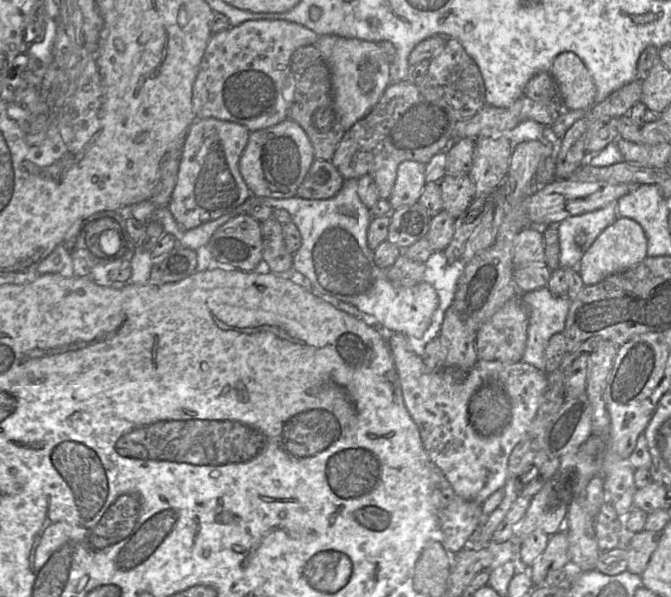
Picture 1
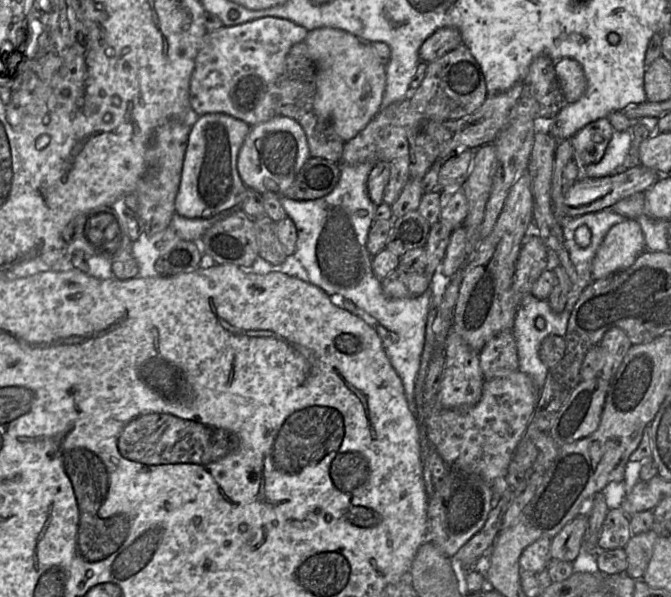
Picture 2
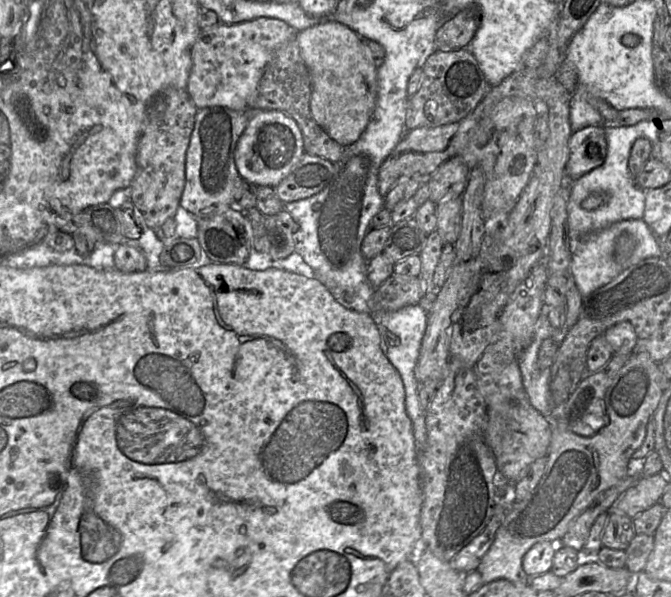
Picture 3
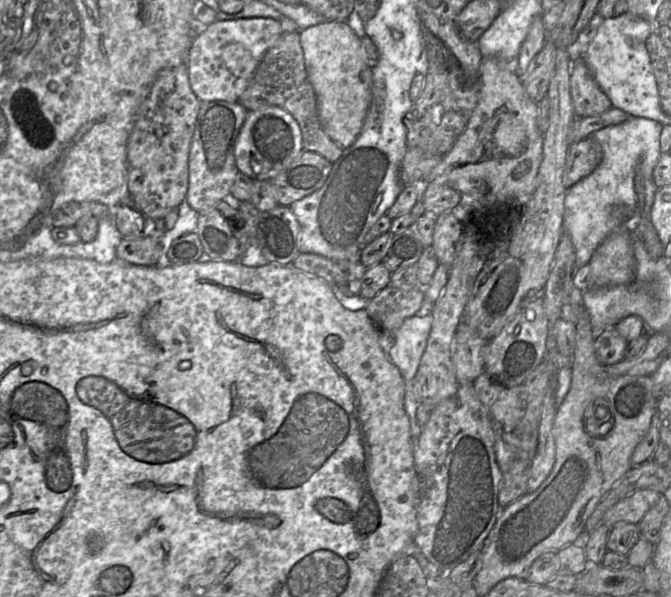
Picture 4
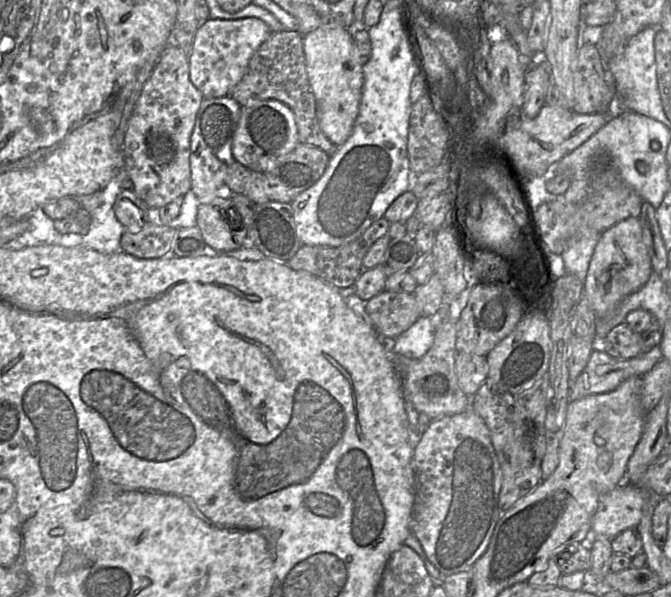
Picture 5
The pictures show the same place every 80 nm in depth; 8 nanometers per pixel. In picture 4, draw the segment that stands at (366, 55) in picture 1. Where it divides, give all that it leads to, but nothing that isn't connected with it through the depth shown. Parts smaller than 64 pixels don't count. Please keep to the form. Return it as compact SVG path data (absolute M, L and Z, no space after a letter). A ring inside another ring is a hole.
M327 20L299 32L308 79L314 89L319 122L326 135L346 149L358 138L371 103L372 74L365 62L361 38L346 21Z

